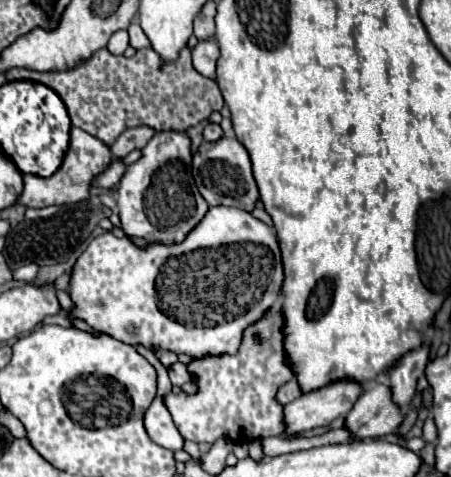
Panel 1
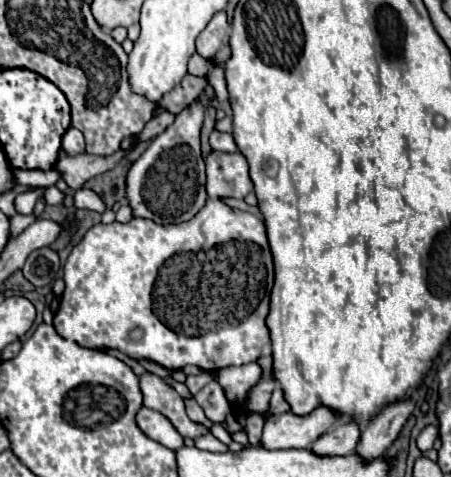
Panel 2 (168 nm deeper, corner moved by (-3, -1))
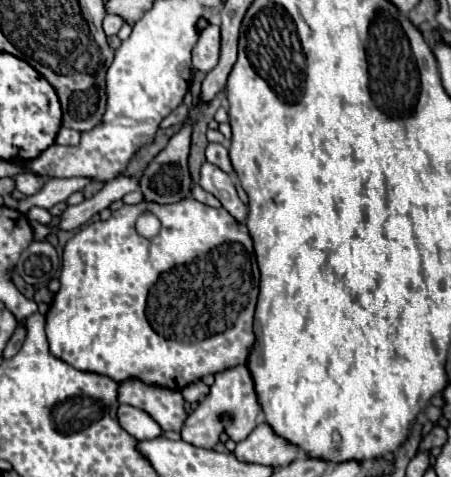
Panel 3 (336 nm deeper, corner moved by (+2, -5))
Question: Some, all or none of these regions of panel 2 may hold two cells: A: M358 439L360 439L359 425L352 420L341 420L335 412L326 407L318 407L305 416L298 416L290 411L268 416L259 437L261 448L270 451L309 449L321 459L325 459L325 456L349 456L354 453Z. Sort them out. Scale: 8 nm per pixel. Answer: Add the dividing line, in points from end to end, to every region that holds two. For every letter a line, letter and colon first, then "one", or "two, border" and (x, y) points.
A: two, border (341, 420), (336, 421), (326, 429), (309, 448)

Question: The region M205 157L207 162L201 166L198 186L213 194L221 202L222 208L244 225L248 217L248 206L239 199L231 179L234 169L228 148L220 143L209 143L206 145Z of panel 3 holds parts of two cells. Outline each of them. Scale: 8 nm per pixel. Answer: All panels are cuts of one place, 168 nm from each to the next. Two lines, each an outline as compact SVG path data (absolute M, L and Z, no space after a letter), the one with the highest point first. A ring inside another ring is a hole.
M209 143L206 145L205 157L207 158L207 162L215 164L215 166L221 168L223 172L228 172L230 175L234 172L230 162L228 148L223 146L223 144Z
M205 162L200 171L198 186L213 194L221 202L222 208L244 225L248 217L248 206L239 199L231 175L209 162Z

